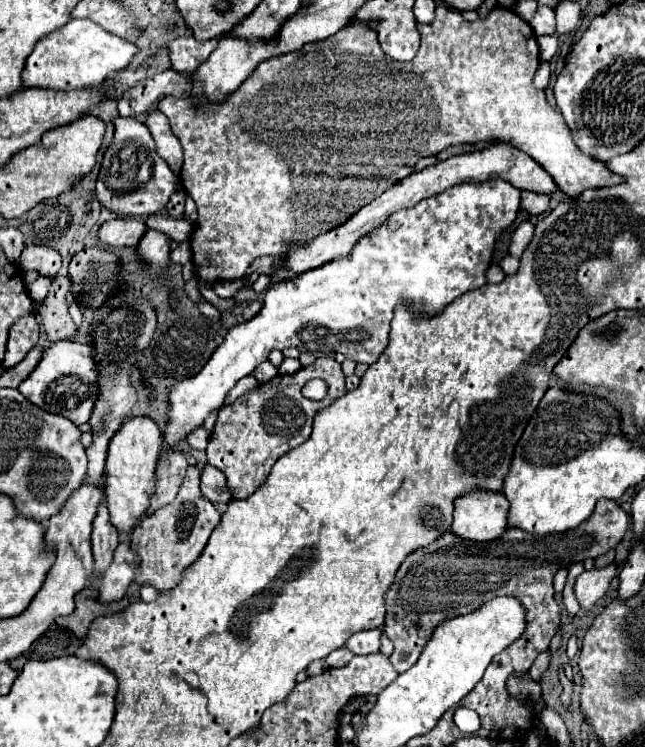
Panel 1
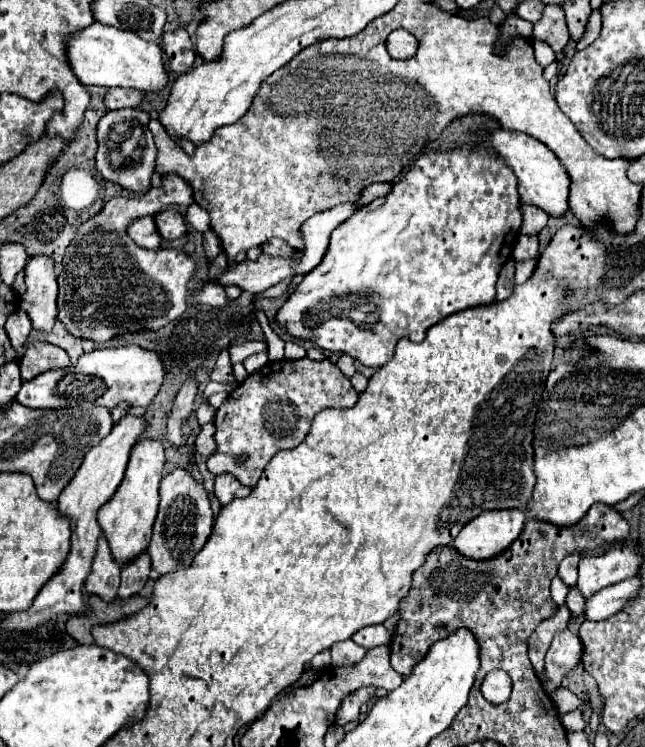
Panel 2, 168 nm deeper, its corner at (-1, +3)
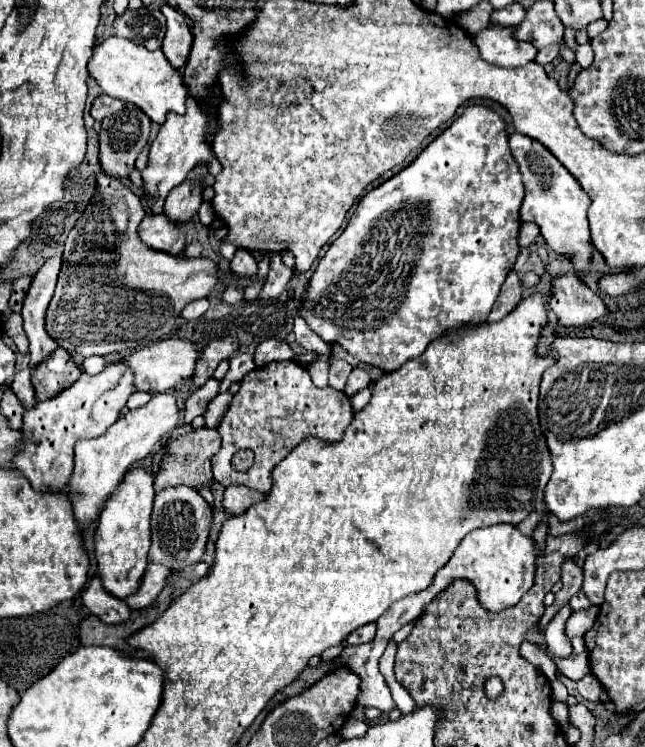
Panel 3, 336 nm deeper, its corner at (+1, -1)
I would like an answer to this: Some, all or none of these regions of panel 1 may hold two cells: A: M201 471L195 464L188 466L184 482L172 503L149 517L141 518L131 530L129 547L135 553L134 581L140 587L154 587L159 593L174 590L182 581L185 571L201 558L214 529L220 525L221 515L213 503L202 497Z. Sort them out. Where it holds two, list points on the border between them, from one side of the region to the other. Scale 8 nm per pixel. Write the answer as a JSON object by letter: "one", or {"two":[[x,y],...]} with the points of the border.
{"A":"one"}

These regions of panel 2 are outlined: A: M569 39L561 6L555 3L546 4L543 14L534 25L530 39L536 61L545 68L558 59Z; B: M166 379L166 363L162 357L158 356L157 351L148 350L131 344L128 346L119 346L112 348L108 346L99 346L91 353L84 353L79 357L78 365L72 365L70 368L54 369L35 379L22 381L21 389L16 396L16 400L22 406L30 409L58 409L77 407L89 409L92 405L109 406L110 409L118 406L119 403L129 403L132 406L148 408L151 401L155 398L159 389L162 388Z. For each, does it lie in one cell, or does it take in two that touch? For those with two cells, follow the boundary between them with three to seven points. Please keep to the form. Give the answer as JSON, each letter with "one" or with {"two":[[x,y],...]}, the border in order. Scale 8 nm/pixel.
{"A":{"two":[[532,39],[544,41],[557,55]]},"B":"one"}

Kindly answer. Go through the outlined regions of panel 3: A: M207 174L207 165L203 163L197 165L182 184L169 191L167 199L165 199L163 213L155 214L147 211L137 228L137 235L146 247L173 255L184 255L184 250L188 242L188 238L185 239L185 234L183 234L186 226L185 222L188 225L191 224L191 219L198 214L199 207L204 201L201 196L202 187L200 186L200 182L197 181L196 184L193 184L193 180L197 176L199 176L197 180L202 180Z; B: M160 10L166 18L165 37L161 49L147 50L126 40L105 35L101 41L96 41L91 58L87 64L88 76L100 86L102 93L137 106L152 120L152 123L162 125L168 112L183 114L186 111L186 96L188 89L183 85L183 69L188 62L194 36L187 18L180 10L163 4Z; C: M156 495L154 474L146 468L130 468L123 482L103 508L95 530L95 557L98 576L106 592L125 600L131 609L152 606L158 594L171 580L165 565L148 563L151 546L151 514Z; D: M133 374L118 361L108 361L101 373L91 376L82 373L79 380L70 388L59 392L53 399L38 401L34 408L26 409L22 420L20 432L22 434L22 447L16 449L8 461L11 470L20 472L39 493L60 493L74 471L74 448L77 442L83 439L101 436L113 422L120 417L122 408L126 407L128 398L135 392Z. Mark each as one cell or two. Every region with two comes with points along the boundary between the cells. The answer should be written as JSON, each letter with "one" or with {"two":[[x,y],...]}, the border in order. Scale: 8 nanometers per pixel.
{"A":{"two":[[161,213],[170,221],[183,228]]},"B":{"two":[[160,49],[164,57],[181,71]]},"C":{"two":[[148,563],[135,591],[131,592],[124,599]]},"D":"one"}

